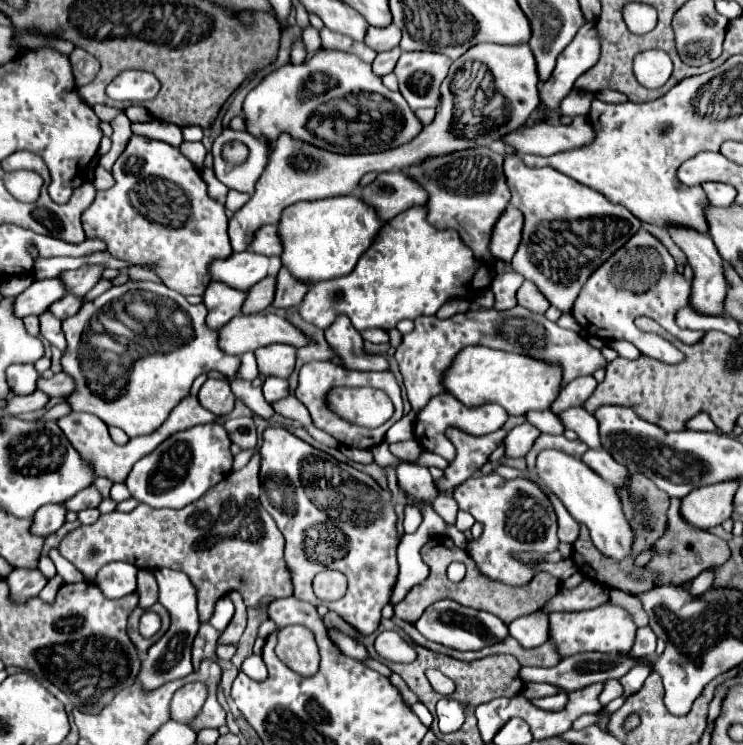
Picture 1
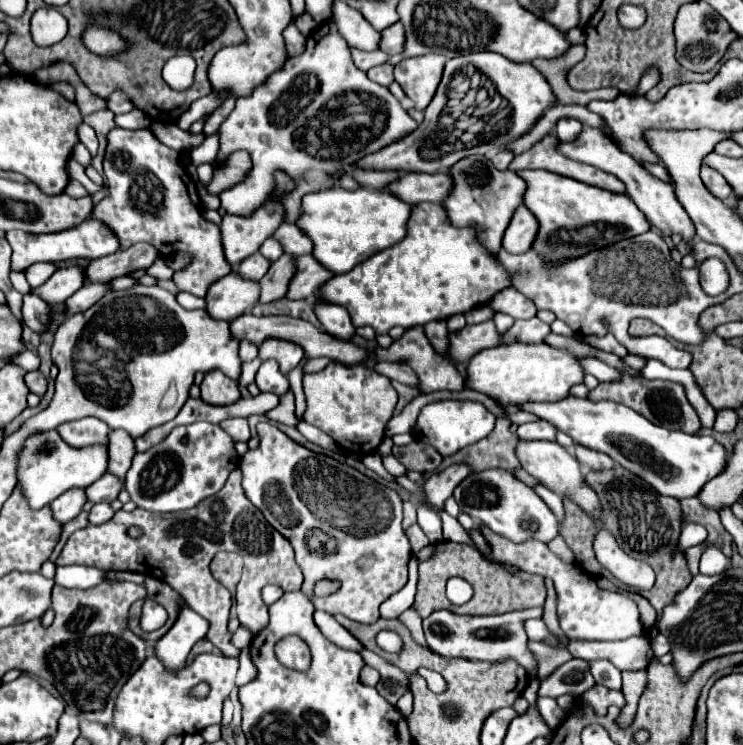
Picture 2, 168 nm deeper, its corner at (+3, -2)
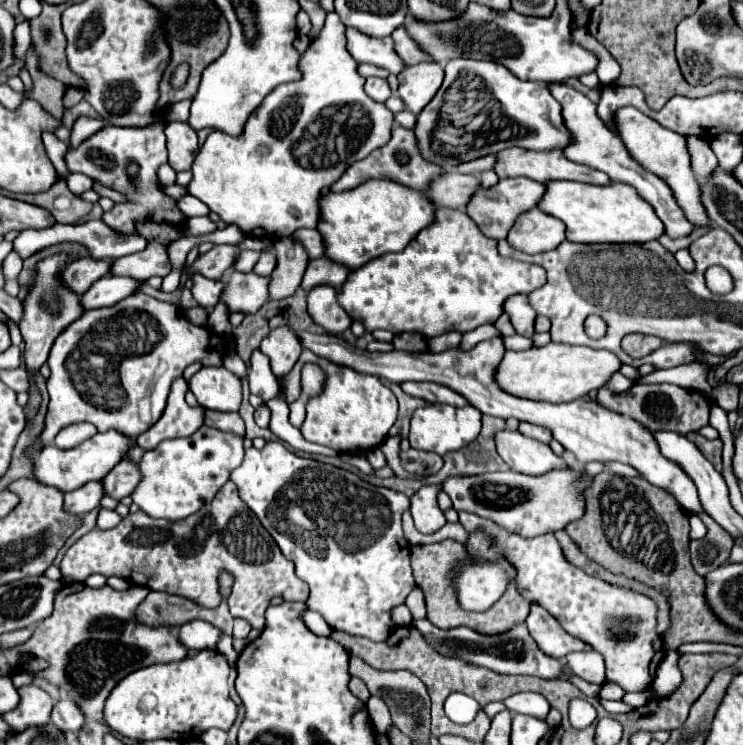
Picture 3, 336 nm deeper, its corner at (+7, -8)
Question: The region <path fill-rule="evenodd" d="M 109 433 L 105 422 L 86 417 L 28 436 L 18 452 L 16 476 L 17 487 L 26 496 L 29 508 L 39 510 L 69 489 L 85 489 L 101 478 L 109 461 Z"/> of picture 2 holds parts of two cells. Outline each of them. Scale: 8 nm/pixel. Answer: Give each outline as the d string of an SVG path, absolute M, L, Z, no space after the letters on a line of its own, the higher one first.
M95 417L81 418L77 421L64 422L57 426L62 440L73 448L109 445L110 429L105 422Z
M56 429L35 432L26 438L18 452L17 487L26 496L29 508L39 510L69 489L89 487L106 473L108 461L108 447L73 448L62 440Z

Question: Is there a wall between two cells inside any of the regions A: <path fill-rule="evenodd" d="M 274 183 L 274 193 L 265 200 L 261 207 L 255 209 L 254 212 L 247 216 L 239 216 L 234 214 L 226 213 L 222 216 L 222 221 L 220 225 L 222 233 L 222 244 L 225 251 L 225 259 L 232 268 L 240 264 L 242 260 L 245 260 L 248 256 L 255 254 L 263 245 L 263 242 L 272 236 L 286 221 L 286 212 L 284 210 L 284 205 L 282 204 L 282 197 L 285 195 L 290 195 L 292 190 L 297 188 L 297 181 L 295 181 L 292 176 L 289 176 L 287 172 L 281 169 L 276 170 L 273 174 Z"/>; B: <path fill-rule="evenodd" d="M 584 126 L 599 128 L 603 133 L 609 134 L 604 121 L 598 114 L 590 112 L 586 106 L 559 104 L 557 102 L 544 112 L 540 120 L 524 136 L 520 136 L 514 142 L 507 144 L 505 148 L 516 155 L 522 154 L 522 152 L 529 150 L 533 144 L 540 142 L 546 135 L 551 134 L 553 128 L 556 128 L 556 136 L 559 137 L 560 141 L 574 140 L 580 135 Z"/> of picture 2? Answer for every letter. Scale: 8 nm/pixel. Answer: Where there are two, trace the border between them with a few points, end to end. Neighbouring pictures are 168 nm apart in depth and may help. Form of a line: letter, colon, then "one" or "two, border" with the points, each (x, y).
A: one
B: two, border (584, 125), (572, 116), (564, 116), (555, 124), (556, 127)

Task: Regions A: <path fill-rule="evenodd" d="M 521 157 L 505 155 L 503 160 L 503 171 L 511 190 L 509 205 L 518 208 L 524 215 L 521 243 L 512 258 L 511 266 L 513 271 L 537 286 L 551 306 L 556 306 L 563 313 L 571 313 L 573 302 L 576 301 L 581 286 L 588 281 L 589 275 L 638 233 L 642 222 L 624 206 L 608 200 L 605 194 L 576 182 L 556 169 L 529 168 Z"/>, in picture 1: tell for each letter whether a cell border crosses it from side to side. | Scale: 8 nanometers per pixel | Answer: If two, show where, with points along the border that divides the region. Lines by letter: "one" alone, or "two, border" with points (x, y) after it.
A: one

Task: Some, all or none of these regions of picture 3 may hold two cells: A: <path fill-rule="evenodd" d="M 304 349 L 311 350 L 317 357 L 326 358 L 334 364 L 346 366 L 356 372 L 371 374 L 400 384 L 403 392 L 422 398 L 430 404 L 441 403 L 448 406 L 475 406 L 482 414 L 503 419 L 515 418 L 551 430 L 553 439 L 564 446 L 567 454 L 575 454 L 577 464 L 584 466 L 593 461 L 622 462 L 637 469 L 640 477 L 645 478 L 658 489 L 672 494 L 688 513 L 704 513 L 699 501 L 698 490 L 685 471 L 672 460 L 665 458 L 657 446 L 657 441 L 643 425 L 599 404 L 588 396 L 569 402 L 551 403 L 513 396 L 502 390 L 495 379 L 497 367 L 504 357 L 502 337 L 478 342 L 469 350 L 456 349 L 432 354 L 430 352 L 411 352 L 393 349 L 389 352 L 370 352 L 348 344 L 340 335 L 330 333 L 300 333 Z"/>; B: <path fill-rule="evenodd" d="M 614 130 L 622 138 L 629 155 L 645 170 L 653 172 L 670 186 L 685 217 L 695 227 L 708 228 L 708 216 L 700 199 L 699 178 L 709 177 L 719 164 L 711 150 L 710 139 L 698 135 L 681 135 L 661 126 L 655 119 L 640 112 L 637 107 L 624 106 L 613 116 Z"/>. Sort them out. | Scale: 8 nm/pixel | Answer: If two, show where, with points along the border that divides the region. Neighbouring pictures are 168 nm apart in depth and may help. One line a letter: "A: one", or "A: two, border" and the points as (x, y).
A: two, border (400, 384), (403, 381), (410, 380), (435, 381), (456, 391), (470, 404)
B: two, border (684, 135), (690, 165), (693, 173), (698, 178)

